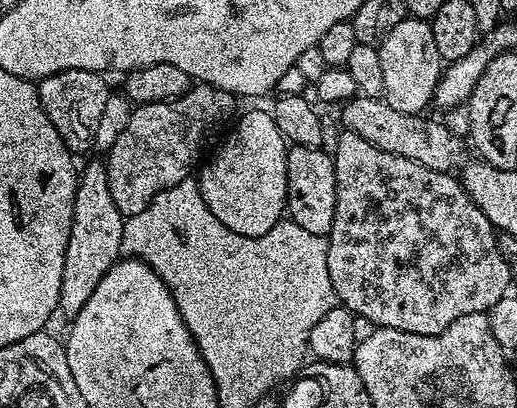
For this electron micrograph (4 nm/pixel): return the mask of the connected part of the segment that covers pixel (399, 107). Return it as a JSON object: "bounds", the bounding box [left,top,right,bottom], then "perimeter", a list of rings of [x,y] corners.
{"bounds":[378,16,442,114],"perimeter":[[[405,16],[403,21],[398,22],[389,31],[378,48],[382,59],[383,100],[387,101],[390,107],[394,107],[394,111],[423,114],[424,108],[433,104],[436,96],[436,85],[442,76],[442,62],[438,55],[438,47],[434,47],[434,31],[431,24],[418,17]]]}

